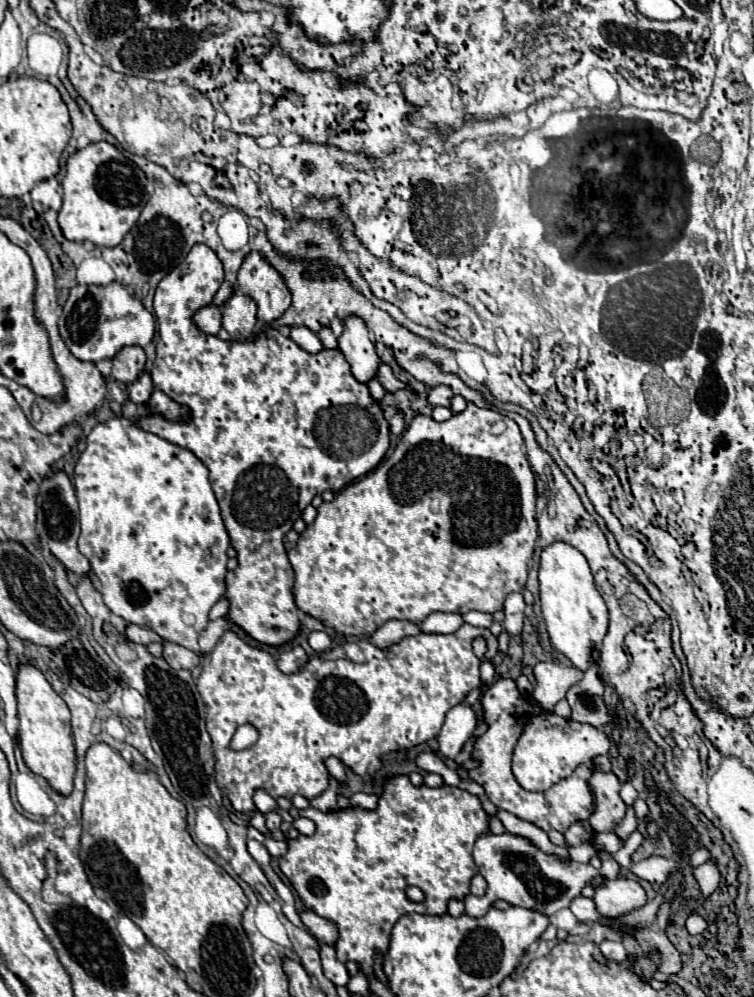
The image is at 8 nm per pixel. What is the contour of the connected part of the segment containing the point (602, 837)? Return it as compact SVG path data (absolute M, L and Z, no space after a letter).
M598 833L594 835L593 840L602 845L608 853L617 852L625 844L615 833Z

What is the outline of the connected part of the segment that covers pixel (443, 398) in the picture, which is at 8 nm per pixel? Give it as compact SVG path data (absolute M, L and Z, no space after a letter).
M438 385L438 387L430 389L430 393L428 393L428 405L432 405L432 407L438 407L438 405L450 407L450 401L452 401L452 391L446 385Z

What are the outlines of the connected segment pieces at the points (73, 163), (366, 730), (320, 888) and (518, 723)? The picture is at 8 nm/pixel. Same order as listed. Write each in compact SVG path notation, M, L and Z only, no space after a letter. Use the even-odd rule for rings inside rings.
M106 141L90 143L68 159L62 187L64 203L58 213L58 223L64 237L70 241L92 241L108 249L122 243L148 203L144 171Z
M464 623L456 633L450 635L418 633L414 637L404 637L400 643L386 647L390 653L380 663L354 663L348 659L328 661L320 655L314 655L298 669L298 673L286 675L278 669L276 657L258 647L250 647L234 631L226 631L198 677L198 691L206 705L208 735L212 739L216 759L216 783L224 787L224 793L236 813L256 813L256 805L252 801L256 789L264 789L274 799L292 799L294 795L312 799L322 795L328 787L328 771L324 765L328 757L338 757L356 775L360 775L364 783L372 785L374 775L382 769L384 755L408 751L434 739L442 727L446 711L458 705L474 687L478 687L480 659L472 651L472 641L476 637L486 639L486 659L492 659L498 651L496 637L488 629L478 629ZM244 723L254 725L260 737L252 747L234 751L230 749L232 735L236 727Z
M404 775L390 779L376 811L352 807L346 811L322 813L314 807L308 807L300 811L300 815L316 823L316 833L312 837L300 835L298 839L288 841L288 853L278 859L280 871L290 879L292 887L310 911L336 923L340 933L334 945L338 959L342 963L360 963L366 975L372 973L374 951L386 953L390 929L402 915L414 911L442 915L448 911L446 905L452 897L462 899L466 893L470 893L470 879L478 873L472 859L472 847L482 833L488 833L488 815L478 797L460 787L448 785L438 789L430 789L426 785L414 787ZM410 885L416 885L424 891L426 899L422 903L412 903L406 897L406 889Z
M498 679L494 685L488 687L488 691L482 697L482 707L484 707L484 719L490 725L488 731L476 741L472 757L480 761L478 769L470 769L468 775L472 781L476 781L478 785L484 787L488 799L508 811L514 813L516 817L530 821L534 825L538 825L544 831L556 829L560 833L564 833L574 821L580 819L588 819L594 803L592 803L592 793L588 787L588 777L590 777L590 769L584 765L578 765L574 769L574 775L562 779L562 783L556 783L554 787L550 787L544 793L530 793L524 791L518 781L512 775L510 769L510 761L512 761L512 749L520 737L520 733L524 731L524 725L540 713L540 707L532 705L526 701L526 697L516 689L516 683L512 679Z

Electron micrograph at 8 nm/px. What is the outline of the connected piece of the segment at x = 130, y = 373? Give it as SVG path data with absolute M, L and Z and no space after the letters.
M124 347L114 359L112 359L114 367L112 367L112 379L116 383L134 383L140 373L144 371L144 363L146 363L146 355L142 347Z

